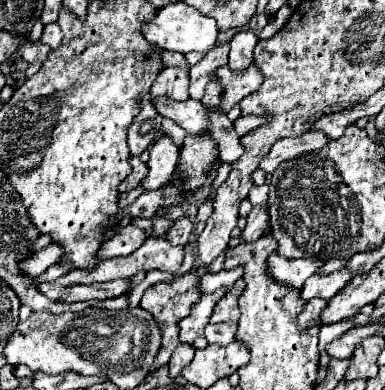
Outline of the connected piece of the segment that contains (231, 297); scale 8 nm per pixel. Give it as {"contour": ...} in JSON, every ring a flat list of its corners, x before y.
{"contour":[[239,279,227,293,225,297,215,305,213,315,211,315,211,323,225,323,225,321,237,321,239,319,239,305,237,299,243,291,243,279]]}

